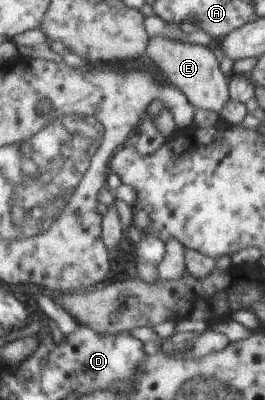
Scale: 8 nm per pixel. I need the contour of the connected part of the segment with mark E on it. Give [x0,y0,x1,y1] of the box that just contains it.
[147,37,230,114]

